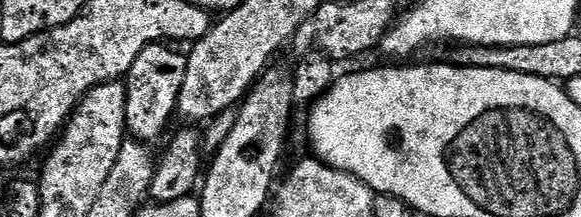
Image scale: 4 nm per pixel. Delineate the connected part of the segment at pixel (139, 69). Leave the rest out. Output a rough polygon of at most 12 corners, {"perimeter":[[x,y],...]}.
{"perimeter":[[150,43],[131,66],[127,129],[161,138],[176,114],[187,55]]}

